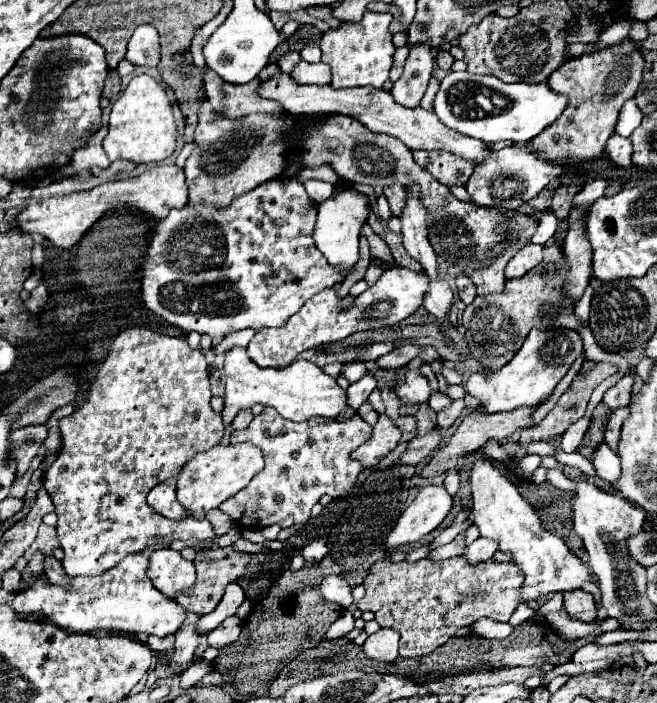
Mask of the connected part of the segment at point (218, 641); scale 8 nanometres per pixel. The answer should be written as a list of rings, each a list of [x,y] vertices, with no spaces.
[[[230,616],[208,634],[208,644],[214,648],[228,646],[228,644],[238,640],[240,630],[242,630],[242,620],[238,616]]]

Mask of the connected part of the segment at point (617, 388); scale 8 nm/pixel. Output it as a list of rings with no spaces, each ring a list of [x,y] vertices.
[[[632,372],[624,374],[612,388],[606,390],[606,394],[604,394],[604,404],[608,404],[612,410],[622,408],[622,406],[628,406],[628,404],[630,404],[632,384],[634,384],[634,374],[632,374]]]

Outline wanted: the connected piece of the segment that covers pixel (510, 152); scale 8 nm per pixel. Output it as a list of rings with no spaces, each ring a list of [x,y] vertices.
[[[512,146],[504,148],[492,154],[484,166],[476,168],[466,182],[466,192],[470,194],[474,204],[480,206],[500,206],[500,208],[518,208],[530,198],[534,198],[540,190],[548,186],[552,178],[558,178],[562,174],[562,166],[550,164],[550,162],[540,162],[530,154],[526,146]]]

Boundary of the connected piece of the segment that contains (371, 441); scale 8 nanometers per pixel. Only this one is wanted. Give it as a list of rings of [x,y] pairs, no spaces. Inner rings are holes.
[[[380,414],[378,422],[372,428],[372,436],[360,448],[356,448],[350,454],[350,458],[358,460],[362,468],[372,468],[384,456],[388,456],[398,442],[400,442],[400,430],[394,426],[394,422],[388,416]]]

